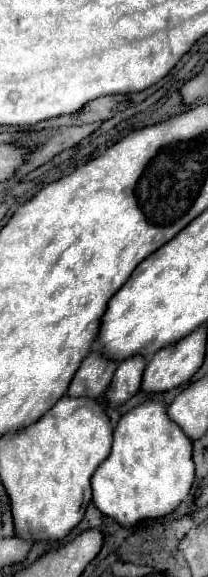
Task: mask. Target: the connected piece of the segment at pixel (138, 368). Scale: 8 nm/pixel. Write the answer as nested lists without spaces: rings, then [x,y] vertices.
[[[139,354],[123,360],[113,376],[113,382],[107,388],[107,400],[113,404],[123,404],[129,400],[141,388],[145,366],[147,362]]]

